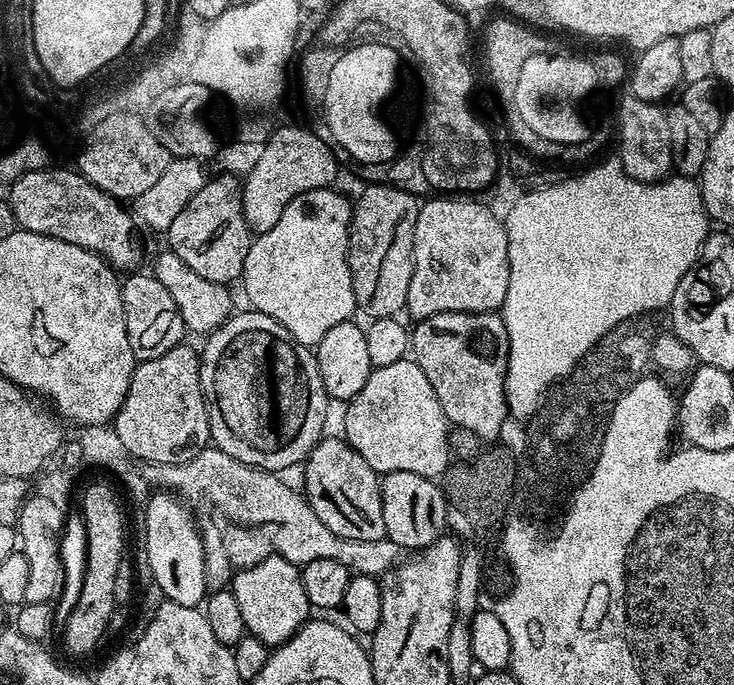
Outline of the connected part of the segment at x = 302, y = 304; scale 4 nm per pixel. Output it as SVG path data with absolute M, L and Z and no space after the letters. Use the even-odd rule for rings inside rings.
M335 187L310 190L282 210L282 218L270 230L259 233L249 243L244 259L244 292L253 309L274 318L299 344L315 346L326 338L326 333L338 326L338 322L352 320L357 311L356 295L352 285L352 274L348 265L348 224L352 221L351 199L347 200Z

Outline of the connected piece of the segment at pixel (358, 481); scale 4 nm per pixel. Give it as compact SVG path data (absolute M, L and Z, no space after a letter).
M325 435L303 461L303 495L334 535L351 540L383 540L386 518L382 514L381 477L347 439L337 436Z

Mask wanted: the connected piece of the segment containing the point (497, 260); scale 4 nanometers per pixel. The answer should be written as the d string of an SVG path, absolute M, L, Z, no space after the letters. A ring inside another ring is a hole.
M476 198L436 199L440 200L428 200L420 204L420 213L414 226L414 274L410 280L407 315L412 315L413 321L419 322L439 312L494 312L503 309L506 290L510 286L510 258L508 257L508 230L502 223L501 217L499 220L486 205L479 204Z

